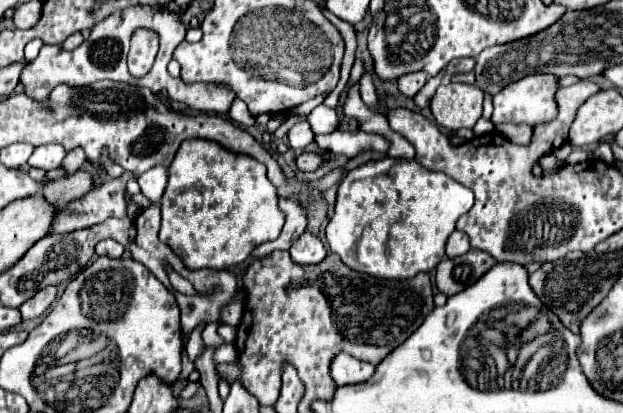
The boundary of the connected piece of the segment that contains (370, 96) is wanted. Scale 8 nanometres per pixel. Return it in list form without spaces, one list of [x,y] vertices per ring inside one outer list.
[[[364,74],[362,80],[360,80],[360,94],[362,94],[362,100],[366,106],[376,106],[376,92],[374,92],[374,86],[372,86],[372,74]]]

